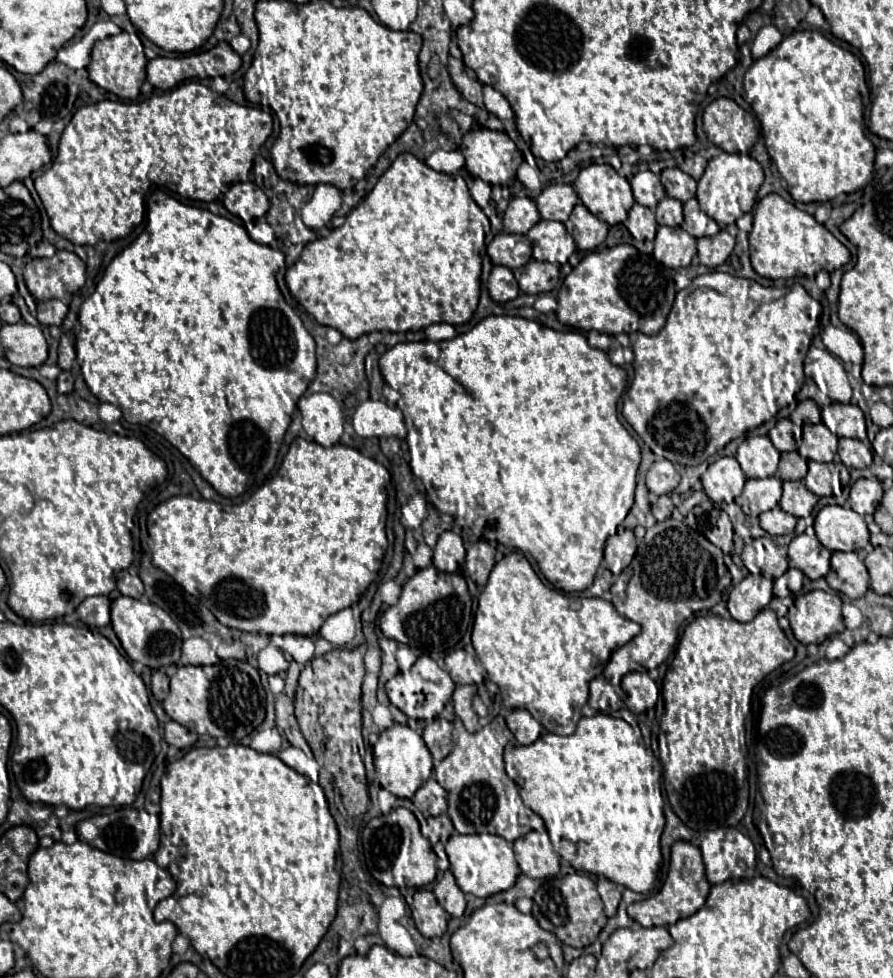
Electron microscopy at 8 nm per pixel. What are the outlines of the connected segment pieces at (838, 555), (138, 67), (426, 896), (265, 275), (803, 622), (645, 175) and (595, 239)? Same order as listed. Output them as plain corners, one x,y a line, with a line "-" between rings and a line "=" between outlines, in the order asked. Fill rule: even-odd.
831,552
830,571
826,582
836,592
848,598
862,598
868,590
868,570
856,552
=
120,27
118,36
110,36
98,40
92,48
92,62
88,64
88,74
94,84
116,94
124,100
136,100
140,94
140,86
146,80
146,56
144,46
138,37
137,30
126,32
=
418,890
414,894
414,904
410,906
410,910
422,936
434,938
446,932
448,912
436,902
436,896
430,890
=
156,190
148,200
144,232
108,264
94,294
88,296
80,306
76,360
82,368
90,392
100,402
108,402
120,408
122,416
128,422
148,426
160,436
164,436
174,448
178,448
192,462
192,466
200,472
200,476
208,484
212,484
212,488
222,496
232,496
232,498
240,496
248,488
262,484
272,474
280,442
290,424
290,414
296,408
298,398
306,392
308,384
316,376
316,344
314,338
304,328
300,316
294,312
292,306
286,304
284,296
280,294
280,288
276,284
276,272
280,266
284,266
284,254
270,246
254,242
244,226
224,216
212,214
210,210
186,206
180,200
172,198
170,194
=
812,590
798,594
789,608
787,619
798,642
820,644
826,638
846,630
840,612
842,600
838,594
=
642,170
642,172
634,174
634,178
630,180
630,186
634,192
634,200
650,210
654,210
656,204
666,196
666,192
660,184
660,176
650,170
=
578,202
566,222
566,230
572,234
580,250
594,250
608,235
609,225
600,222
582,202

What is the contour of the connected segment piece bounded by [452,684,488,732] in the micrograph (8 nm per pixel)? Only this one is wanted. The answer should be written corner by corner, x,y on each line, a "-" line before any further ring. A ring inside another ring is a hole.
468,684
468,686
456,686
454,694
452,694
452,704
454,704
454,712
456,716
464,722
468,732
476,732
478,727
486,725
487,718
479,717
472,710
472,698
476,694
476,686

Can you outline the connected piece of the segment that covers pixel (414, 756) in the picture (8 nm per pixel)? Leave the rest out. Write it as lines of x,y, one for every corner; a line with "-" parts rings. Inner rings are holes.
394,724
392,728
382,730
373,746
373,756
378,782
398,798
412,798
414,792
432,776
432,754
424,746
422,736
406,724

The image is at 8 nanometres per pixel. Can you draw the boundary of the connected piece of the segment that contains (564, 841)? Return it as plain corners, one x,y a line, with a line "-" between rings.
622,709
620,716
584,716
572,736
544,732
544,736
528,746
506,746
504,764
506,774
520,786
524,804
544,820
556,852
566,862
570,862
576,870
606,876
608,880
634,892
650,892
662,861
660,838
665,826
662,764
654,752
636,738
636,735
641,736
641,731
635,715
628,709

